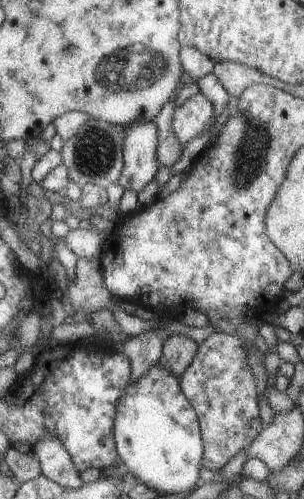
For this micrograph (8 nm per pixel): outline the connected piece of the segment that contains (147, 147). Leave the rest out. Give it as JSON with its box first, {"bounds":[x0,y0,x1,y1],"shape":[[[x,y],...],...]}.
{"bounds":[116,121,158,192],"shape":[[[134,121],[122,128],[123,167],[116,184],[139,192],[150,182],[158,167],[156,158],[157,128],[153,121]]]}

